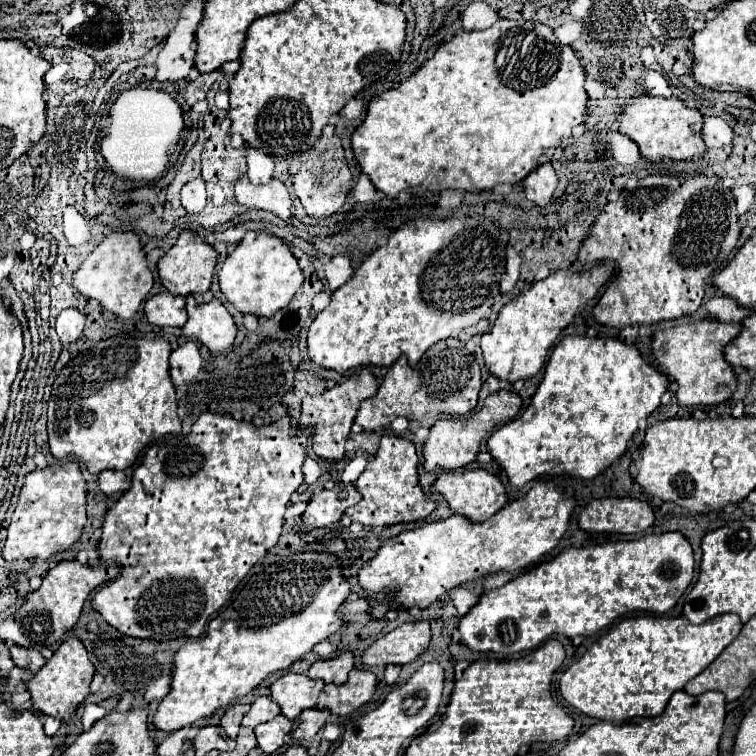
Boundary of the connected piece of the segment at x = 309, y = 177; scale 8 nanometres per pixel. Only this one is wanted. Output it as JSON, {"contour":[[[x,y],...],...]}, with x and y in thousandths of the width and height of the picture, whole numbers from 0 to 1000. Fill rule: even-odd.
{"contour":[[[433,165],[430,171],[427,171],[425,181],[419,184],[419,189],[414,192],[414,197],[406,200],[406,210],[398,216],[398,224],[388,231],[390,258],[396,261],[398,271],[403,274],[403,282],[411,287],[433,287],[433,284],[446,282],[454,274],[459,255],[467,247],[467,234],[456,216],[451,187],[438,173],[440,171],[438,165]],[[430,171],[435,171],[435,173],[430,173]]]}

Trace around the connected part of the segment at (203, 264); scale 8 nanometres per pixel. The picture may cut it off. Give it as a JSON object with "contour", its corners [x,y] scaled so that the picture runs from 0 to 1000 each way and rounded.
{"contour":[[[245,303],[239,306],[234,321],[210,343],[210,369],[216,380],[229,390],[269,390],[279,380],[284,348],[284,329],[276,321],[271,321],[271,316],[261,311],[255,303]]]}

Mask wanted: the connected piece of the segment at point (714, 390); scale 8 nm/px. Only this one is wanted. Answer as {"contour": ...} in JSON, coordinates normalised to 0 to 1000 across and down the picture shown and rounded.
{"contour":[[[935,419],[866,440],[864,472],[882,491],[882,496],[898,507],[898,536],[951,536],[970,522],[975,515],[975,499],[967,483],[959,478],[956,462],[972,443],[978,443],[980,433],[980,427],[959,427]]]}

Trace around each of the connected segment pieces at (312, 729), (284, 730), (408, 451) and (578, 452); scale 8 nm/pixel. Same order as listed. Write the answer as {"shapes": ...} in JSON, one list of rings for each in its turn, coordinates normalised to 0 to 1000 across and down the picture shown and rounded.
{"shapes":[[[[403,938],[398,946],[396,946],[396,956],[390,962],[390,967],[385,967],[385,975],[390,978],[411,978],[430,956],[433,951],[438,948],[438,943],[433,938]]],[[[366,946],[364,951],[337,962],[340,985],[351,996],[364,996],[377,985],[377,975],[382,972],[385,964],[388,964],[388,954],[382,954],[377,946]]],[[[507,575],[501,597],[493,607],[488,607],[483,623],[470,636],[480,660],[472,668],[462,671],[456,679],[464,684],[464,689],[475,689],[480,694],[522,694],[565,684],[578,671],[578,663],[565,660],[560,652],[552,618],[554,604],[546,583],[525,575]]],[[[747,443],[731,462],[721,485],[718,504],[705,522],[702,536],[692,549],[663,562],[647,581],[644,594],[652,607],[660,610],[671,626],[676,642],[692,644],[697,636],[716,628],[758,628],[769,634],[784,634],[800,623],[829,594],[829,583],[845,565],[845,557],[858,552],[882,517],[885,501],[853,480],[843,456],[832,456],[819,446],[776,446]]]]}

